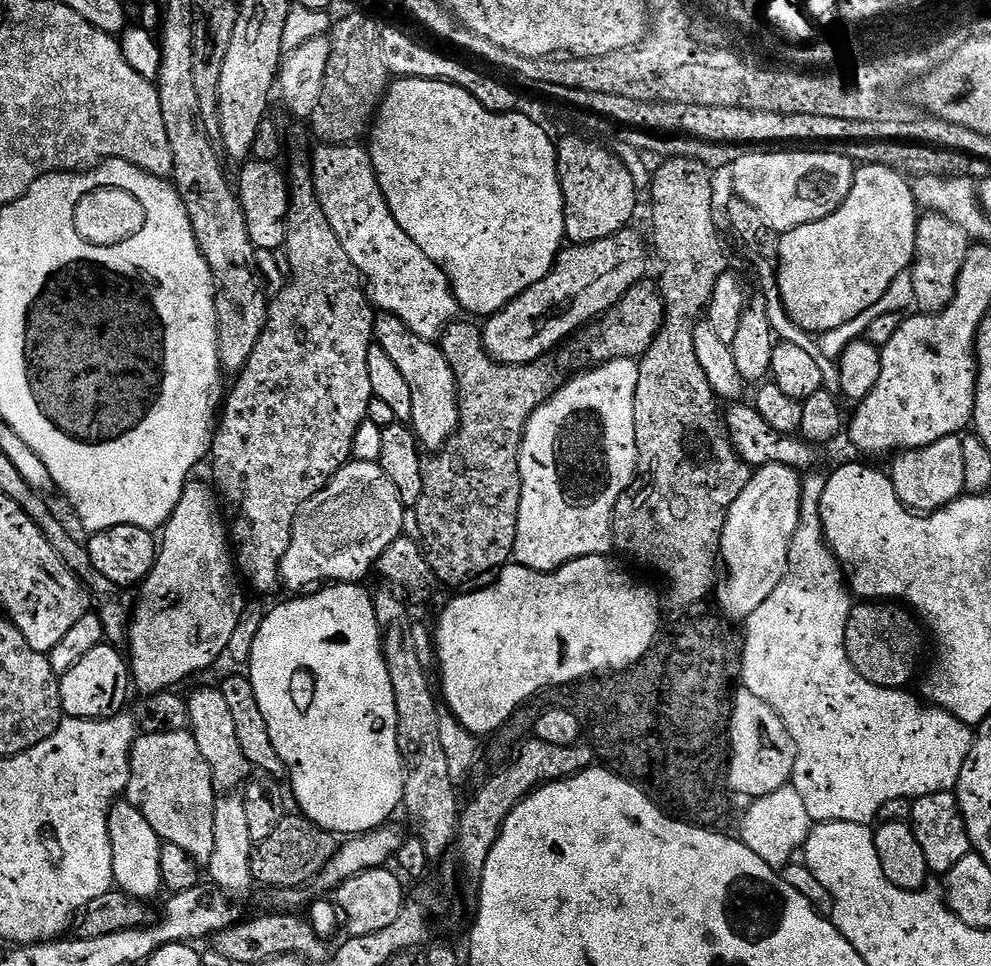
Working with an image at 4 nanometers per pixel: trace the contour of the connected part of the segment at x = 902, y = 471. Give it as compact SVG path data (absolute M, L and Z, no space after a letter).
M947 436L925 448L910 448L899 453L890 467L892 485L898 498L917 514L937 512L965 495L966 461L962 458L962 439Z

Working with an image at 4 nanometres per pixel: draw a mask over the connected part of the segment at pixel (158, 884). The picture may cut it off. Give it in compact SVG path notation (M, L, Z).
M127 802L113 804L108 815L110 826L110 850L114 854L114 884L121 892L145 902L152 902L164 888L162 876L162 841L160 836L142 818L134 805Z

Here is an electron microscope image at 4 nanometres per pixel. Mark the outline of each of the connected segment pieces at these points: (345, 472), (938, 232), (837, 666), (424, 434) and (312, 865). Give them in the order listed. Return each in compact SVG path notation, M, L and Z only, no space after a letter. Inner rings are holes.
M353 459L334 474L327 486L300 508L292 527L290 546L280 563L280 584L288 587L292 594L300 594L329 582L354 584L363 581L368 571L373 571L382 550L390 546L405 531L404 512L406 506L400 500L398 490L390 478L380 469L379 463Z
M924 212L916 222L916 259L910 269L914 282L915 307L921 313L940 312L954 298L958 274L966 262L970 238L959 228L937 212Z
M820 470L813 471L811 474L805 475L803 477L803 484L801 486L801 514L800 521L796 531L794 531L793 541L790 542L789 548L789 560L788 569L785 572L785 576L781 580L781 584L777 586L766 602L762 603L762 606L758 607L758 610L754 611L754 614L750 614L746 621L746 627L743 629L742 635L744 638L744 657L742 658L742 670L740 671L740 680L742 681L743 691L749 692L750 694L755 694L757 698L762 698L762 702L766 702L766 706L770 706L778 714L778 718L786 726L786 730L790 734L790 738L794 742L796 747L796 761L794 762L794 770L792 771L792 779L790 781L791 787L795 788L798 792L800 798L802 798L803 805L806 806L806 812L809 814L809 818L812 822L854 822L855 824L866 824L871 825L873 823L872 819L883 810L887 804L892 804L895 800L905 800L905 802L911 802L922 798L926 794L938 794L939 792L950 792L955 789L958 778L962 774L962 766L966 762L966 758L970 754L972 749L972 741L974 739L974 732L969 725L963 724L958 718L951 716L946 710L937 708L927 702L922 702L919 695L911 696L911 691L905 690L903 688L883 688L882 686L874 686L874 682L866 682L866 678L862 678L862 674L858 674L858 670L854 670L854 666L850 662L850 658L846 654L846 622L850 618L852 609L854 607L854 596L850 591L849 585L846 583L846 573L843 568L840 567L836 557L833 556L832 551L828 549L827 542L824 541L824 527L820 521L820 503L822 502L822 490L826 490L826 482L828 481L828 476L825 473L820 473Z
M380 314L374 320L375 347L386 350L386 354L398 366L410 385L410 427L425 453L435 454L448 443L460 426L460 391L456 388L456 375L446 362L446 354L439 343L418 338L402 318Z
M286 814L282 822L278 822L270 838L262 838L253 847L250 870L252 879L257 885L275 890L300 890L319 877L320 872L334 858L338 847L338 836L328 832L322 826L313 824L303 814Z

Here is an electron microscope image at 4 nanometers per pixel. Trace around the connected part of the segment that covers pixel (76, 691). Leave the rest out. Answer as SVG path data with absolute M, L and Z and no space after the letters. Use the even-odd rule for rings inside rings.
M105 642L94 646L90 654L86 654L66 675L60 677L60 701L64 707L65 717L84 720L109 720L125 711L124 703L128 700L128 688L130 692L130 665L122 655L119 647Z

